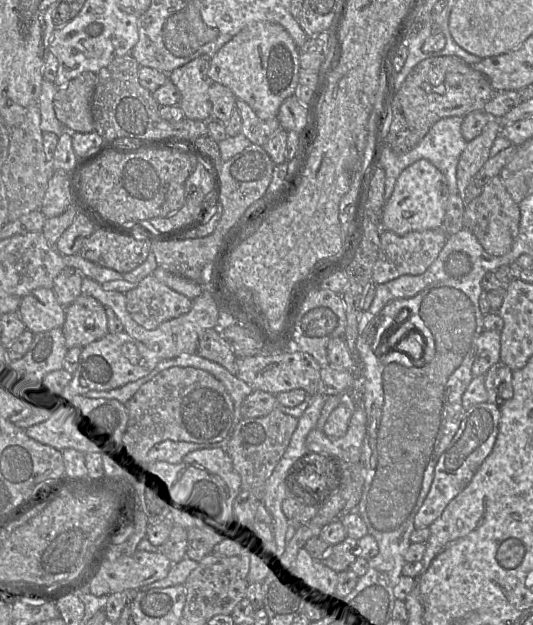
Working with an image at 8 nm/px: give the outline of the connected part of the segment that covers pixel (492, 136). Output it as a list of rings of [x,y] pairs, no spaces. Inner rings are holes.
[[[491,118],[484,126],[481,133],[467,143],[462,152],[457,166],[457,186],[459,194],[465,200],[465,190],[470,180],[481,169],[490,157],[490,149],[501,131],[498,119]]]

